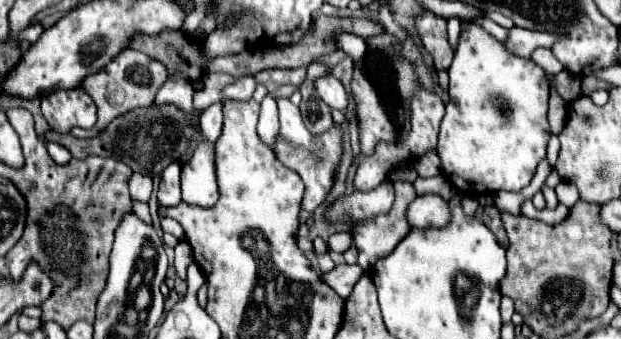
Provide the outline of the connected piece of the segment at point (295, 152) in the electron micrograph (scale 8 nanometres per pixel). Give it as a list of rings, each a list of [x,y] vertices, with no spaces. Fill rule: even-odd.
[[[279,99],[277,105],[279,105],[281,129],[275,139],[273,153],[285,167],[289,167],[301,175],[301,179],[305,183],[305,195],[303,195],[301,207],[307,211],[315,211],[325,201],[325,197],[333,185],[333,173],[335,173],[335,167],[339,165],[339,157],[341,157],[341,129],[333,127],[333,129],[325,131],[323,135],[311,135],[301,121],[299,109],[295,109],[295,107],[291,109],[289,99]]]

